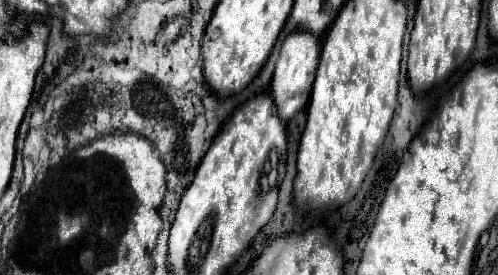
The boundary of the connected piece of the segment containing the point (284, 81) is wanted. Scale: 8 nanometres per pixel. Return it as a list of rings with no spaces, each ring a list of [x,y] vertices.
[[[292,32],[286,36],[282,48],[280,48],[280,58],[275,65],[274,76],[272,76],[272,96],[278,106],[278,116],[288,122],[298,110],[302,110],[310,98],[312,82],[316,76],[318,68],[318,58],[320,58],[320,40],[312,32]]]

